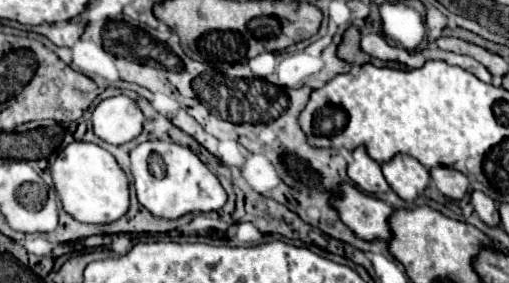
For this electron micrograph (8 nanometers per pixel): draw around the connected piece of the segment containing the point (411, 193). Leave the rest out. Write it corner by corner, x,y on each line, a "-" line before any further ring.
395,155
391,161
381,165
381,171
389,187
407,203
411,203
431,181
429,171
409,155

